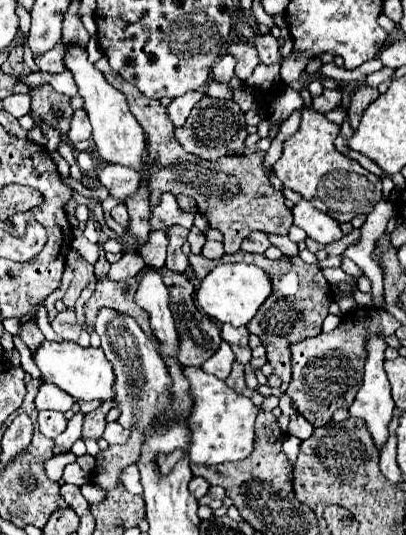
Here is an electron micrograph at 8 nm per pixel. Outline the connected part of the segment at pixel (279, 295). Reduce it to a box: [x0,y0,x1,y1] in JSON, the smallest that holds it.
[220,251,334,383]

